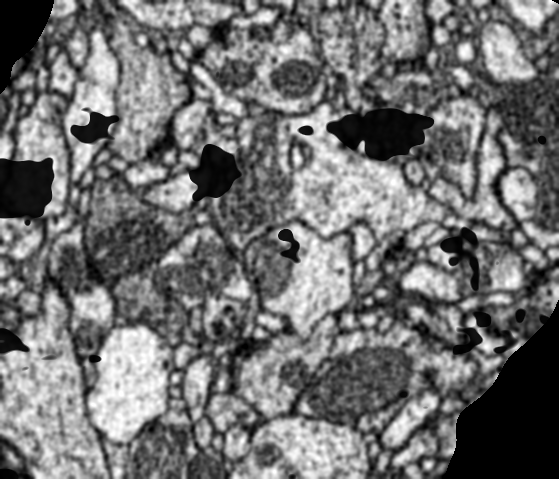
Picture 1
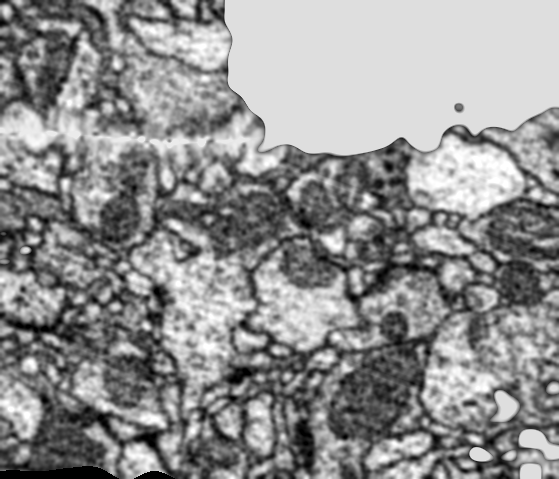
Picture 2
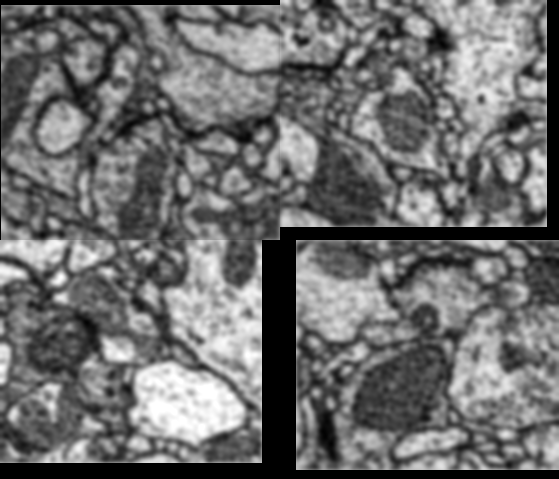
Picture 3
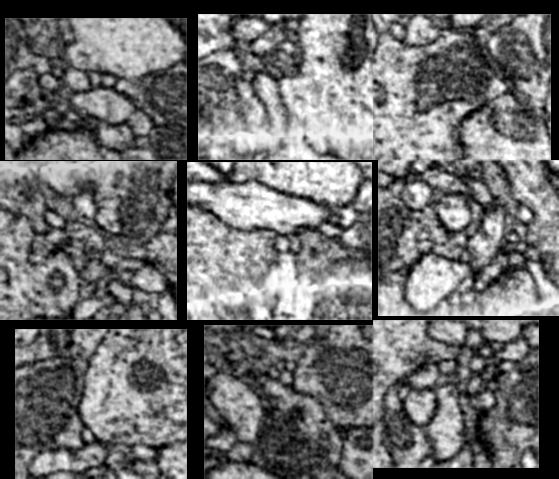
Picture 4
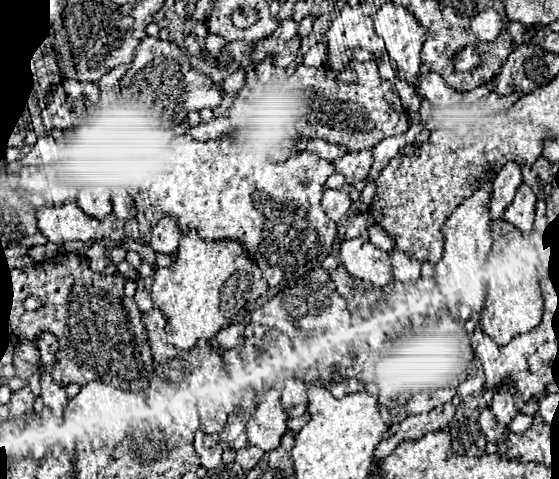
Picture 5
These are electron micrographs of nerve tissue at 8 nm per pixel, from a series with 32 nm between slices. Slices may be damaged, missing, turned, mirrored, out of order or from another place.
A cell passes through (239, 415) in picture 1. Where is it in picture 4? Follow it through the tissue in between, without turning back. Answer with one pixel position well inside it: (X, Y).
(117, 137)

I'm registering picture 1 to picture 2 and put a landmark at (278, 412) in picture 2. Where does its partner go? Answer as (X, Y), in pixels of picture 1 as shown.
(417, 298)

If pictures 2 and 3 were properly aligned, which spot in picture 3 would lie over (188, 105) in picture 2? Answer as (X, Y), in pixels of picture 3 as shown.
(228, 105)

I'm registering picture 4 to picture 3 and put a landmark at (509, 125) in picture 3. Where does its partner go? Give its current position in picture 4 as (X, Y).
(416, 366)

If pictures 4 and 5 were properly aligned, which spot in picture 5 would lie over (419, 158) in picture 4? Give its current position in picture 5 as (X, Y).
(208, 193)

